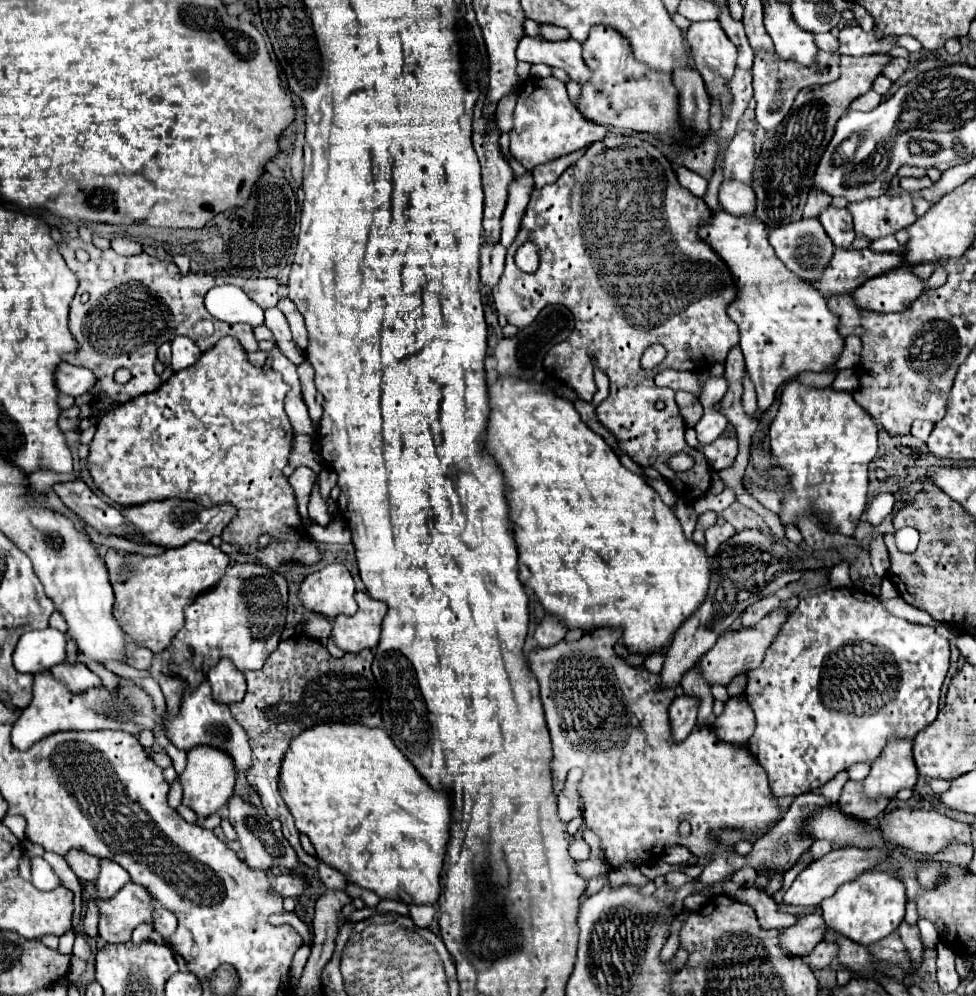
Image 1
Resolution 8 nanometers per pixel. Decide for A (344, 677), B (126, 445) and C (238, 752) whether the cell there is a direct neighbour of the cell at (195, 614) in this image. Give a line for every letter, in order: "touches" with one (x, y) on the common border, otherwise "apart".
A: touches (265, 661)
B: touches (266, 566)
C: touches (181, 701)

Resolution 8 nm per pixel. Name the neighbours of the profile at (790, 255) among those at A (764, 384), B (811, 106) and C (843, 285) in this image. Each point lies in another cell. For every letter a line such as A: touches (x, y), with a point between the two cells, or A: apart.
A: touches (780, 260)
B: touches (785, 224)
C: touches (823, 269)

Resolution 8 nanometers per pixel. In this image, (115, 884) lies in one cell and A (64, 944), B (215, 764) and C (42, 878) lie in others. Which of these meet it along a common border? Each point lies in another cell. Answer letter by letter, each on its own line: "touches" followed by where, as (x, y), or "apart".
A: apart
B: apart
C: apart

